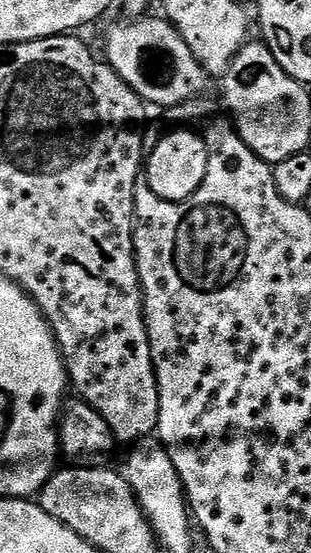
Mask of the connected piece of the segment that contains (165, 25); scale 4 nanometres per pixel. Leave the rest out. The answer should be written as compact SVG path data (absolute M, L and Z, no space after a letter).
M161 16L153 17L124 20L118 26L111 27L105 38L104 57L114 72L150 107L172 108L200 99L200 94L211 82L211 76L203 64L195 60L195 52L187 48L187 40L179 36L172 22Z

